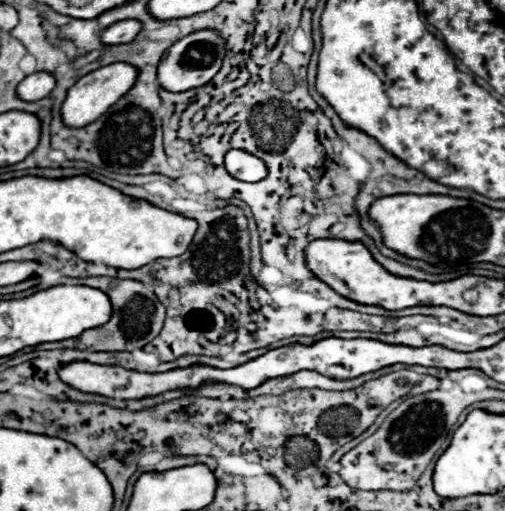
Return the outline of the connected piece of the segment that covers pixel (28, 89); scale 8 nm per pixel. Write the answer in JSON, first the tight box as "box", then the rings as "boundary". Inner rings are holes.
{"box":[18,72,56,100],"boundary":[[[34,72],[28,74],[20,84],[18,84],[18,96],[22,100],[40,100],[44,96],[48,96],[56,86],[56,80],[52,78],[50,72]]]}

